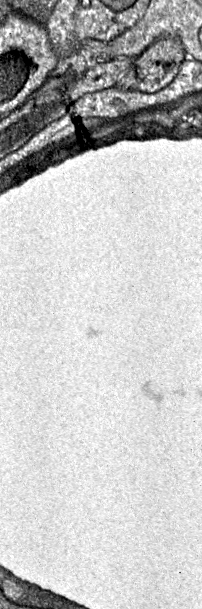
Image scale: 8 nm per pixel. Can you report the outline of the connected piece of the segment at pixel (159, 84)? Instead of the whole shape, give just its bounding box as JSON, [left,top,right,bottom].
[115,36,186,91]

